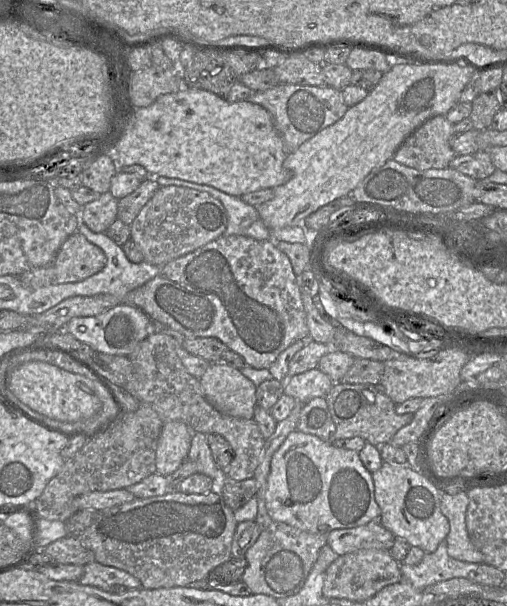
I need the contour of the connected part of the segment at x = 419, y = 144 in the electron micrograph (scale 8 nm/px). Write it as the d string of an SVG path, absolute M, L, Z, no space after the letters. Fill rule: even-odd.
M444 115L428 119L404 140L393 159L417 170L447 168L456 157L450 146L453 126Z

